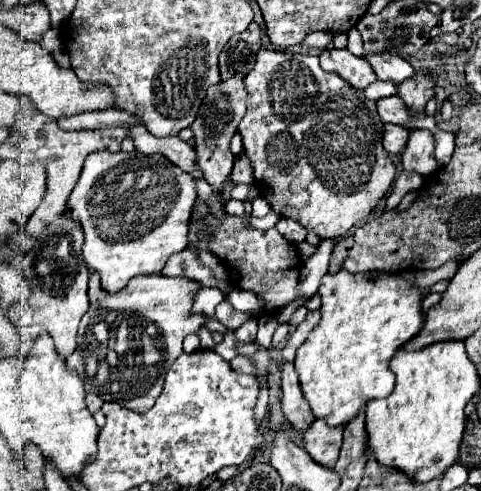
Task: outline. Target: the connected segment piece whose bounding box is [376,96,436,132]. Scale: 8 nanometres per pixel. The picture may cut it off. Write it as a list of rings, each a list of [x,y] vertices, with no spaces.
[[[388,96],[388,98],[376,100],[376,110],[378,110],[378,116],[382,122],[400,124],[404,128],[426,128],[432,132],[436,130],[436,122],[432,116],[426,116],[424,112],[410,116],[398,96]]]

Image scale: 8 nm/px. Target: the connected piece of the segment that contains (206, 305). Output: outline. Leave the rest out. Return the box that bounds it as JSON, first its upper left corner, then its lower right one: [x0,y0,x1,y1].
[192,286,224,320]

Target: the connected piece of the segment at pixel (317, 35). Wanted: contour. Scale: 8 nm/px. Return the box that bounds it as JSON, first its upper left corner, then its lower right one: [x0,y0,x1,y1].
[302,32,332,50]

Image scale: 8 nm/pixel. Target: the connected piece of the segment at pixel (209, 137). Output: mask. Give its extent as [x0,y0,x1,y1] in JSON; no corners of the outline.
[190,76,246,194]

